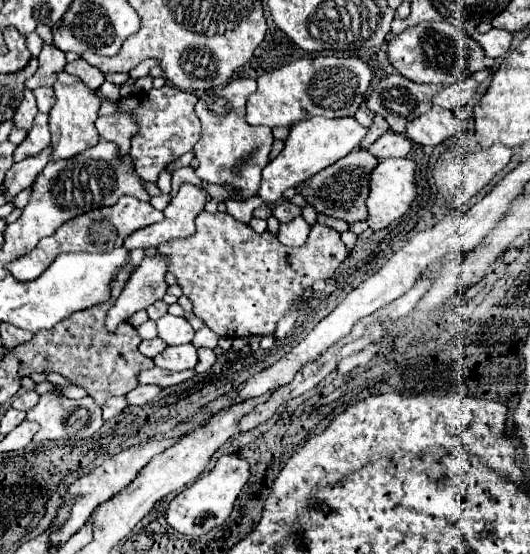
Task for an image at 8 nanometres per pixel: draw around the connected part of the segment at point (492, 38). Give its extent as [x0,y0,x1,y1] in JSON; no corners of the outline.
[472,29,512,59]

